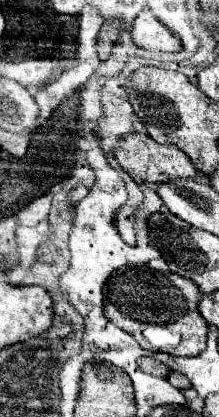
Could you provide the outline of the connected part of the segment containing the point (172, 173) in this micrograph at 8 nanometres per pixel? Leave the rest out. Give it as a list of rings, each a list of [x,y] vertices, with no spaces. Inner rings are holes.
[[[135,133],[135,135],[127,135],[121,141],[123,147],[119,147],[115,151],[115,157],[119,161],[119,165],[133,177],[135,183],[169,183],[173,179],[193,179],[197,175],[193,163],[189,161],[189,157],[175,149],[175,145],[159,145],[157,141],[153,141],[149,135],[145,133]]]

